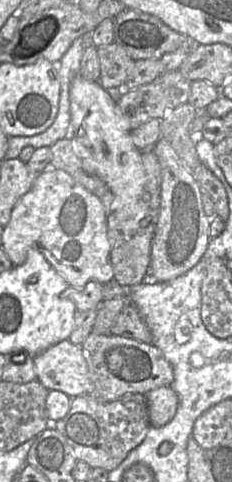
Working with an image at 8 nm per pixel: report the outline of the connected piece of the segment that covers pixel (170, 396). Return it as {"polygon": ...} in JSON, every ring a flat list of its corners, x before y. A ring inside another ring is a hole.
{"polygon":[[161,386,145,394,150,425,162,427,177,413,179,399,171,386]]}

